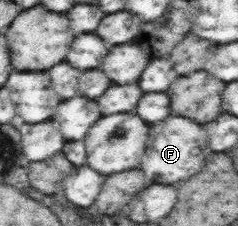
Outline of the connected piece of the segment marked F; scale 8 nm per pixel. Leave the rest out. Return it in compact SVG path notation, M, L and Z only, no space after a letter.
M167 117L165 121L151 125L141 169L153 183L171 185L199 173L205 155L207 155L207 131L187 117Z

